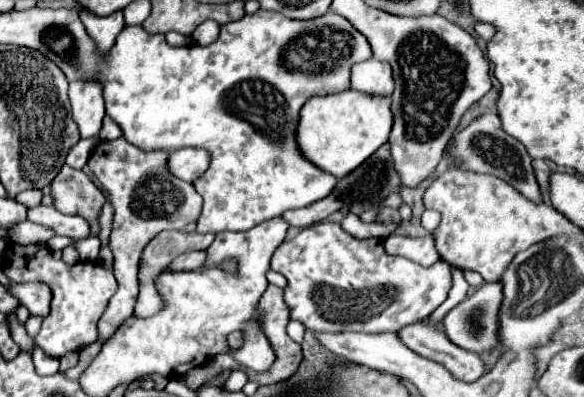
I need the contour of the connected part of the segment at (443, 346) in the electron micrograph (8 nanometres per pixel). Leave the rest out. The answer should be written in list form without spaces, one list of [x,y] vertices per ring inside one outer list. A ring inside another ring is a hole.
[[[419,321],[403,327],[399,335],[407,343],[407,347],[415,349],[415,353],[423,353],[423,357],[439,361],[459,381],[477,381],[485,373],[483,359],[477,353],[457,347],[437,325]]]

